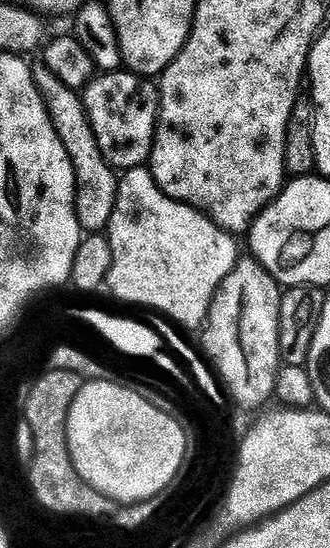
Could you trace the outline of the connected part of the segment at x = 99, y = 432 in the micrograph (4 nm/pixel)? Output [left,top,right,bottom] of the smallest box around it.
[67,380,189,505]

